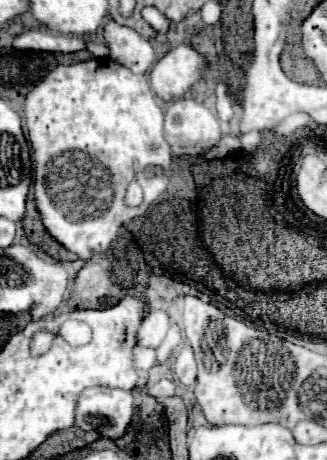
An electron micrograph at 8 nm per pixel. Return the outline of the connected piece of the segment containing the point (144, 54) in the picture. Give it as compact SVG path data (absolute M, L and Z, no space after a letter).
M113 20L105 24L105 42L111 52L109 58L127 66L135 74L145 74L155 62L155 52L149 40Z

